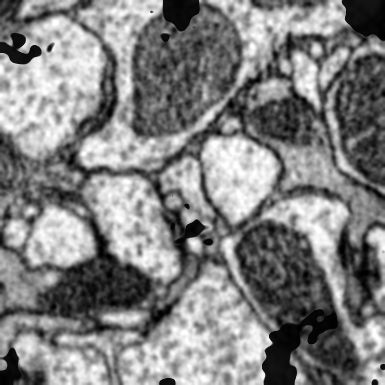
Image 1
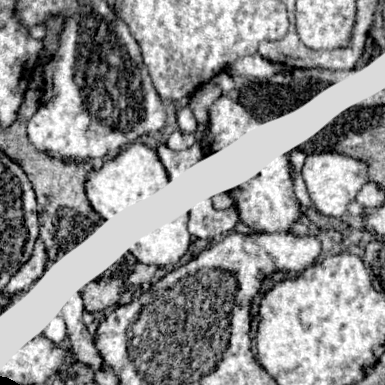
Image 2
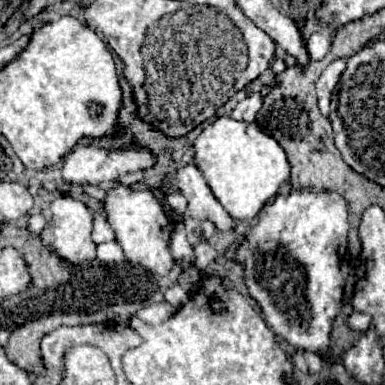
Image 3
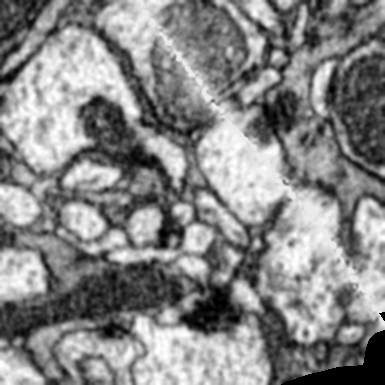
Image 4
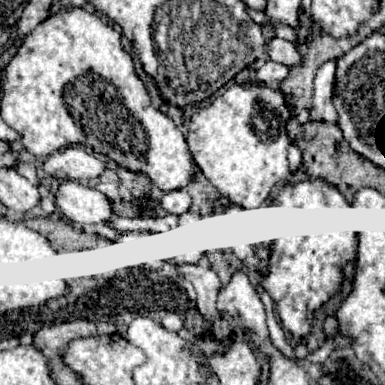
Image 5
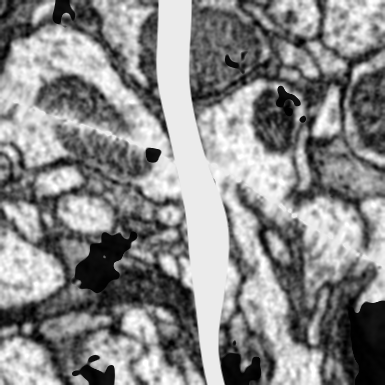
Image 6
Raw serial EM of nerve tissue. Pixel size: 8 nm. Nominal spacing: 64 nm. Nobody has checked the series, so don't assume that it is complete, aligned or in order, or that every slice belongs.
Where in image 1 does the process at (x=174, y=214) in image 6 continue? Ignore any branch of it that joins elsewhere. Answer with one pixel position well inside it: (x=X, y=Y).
(x=173, y=202)

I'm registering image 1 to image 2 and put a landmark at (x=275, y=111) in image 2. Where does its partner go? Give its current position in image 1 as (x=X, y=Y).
(x=113, y=275)

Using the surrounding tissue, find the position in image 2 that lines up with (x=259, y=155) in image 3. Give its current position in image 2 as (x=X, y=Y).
(x=111, y=204)

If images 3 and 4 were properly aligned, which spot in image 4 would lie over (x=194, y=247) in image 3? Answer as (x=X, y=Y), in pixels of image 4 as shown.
(x=198, y=253)

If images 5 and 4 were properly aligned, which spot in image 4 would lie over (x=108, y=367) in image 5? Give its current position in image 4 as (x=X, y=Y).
(x=110, y=361)

